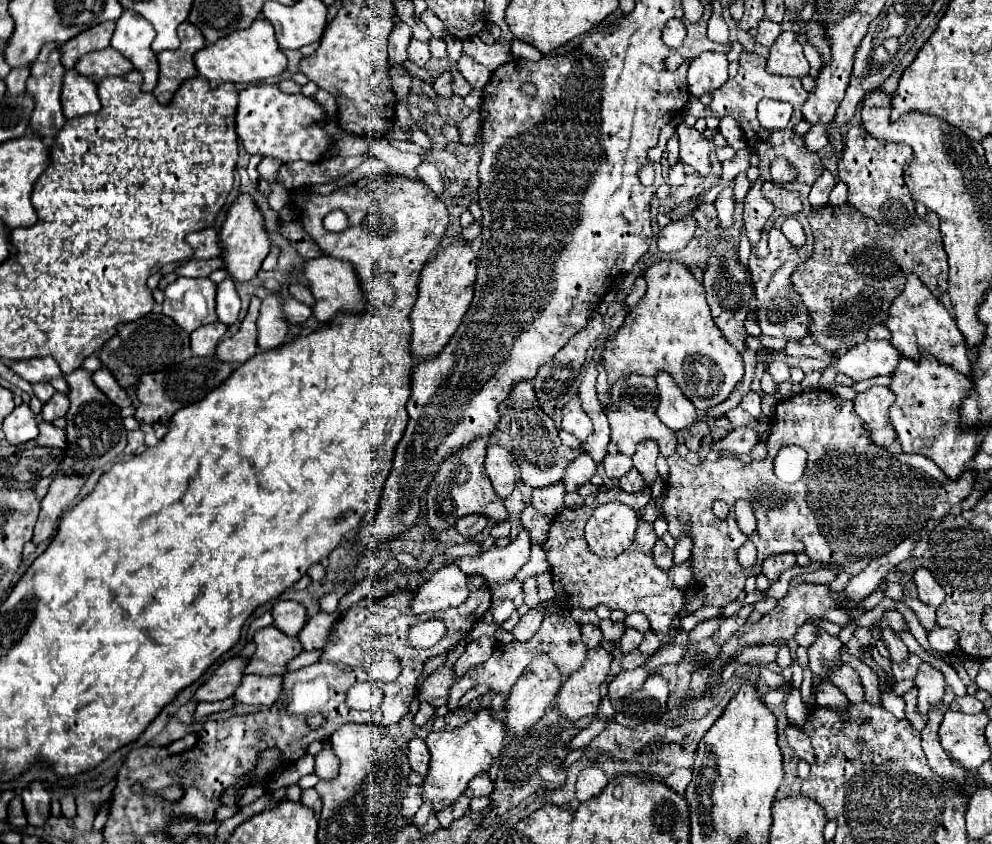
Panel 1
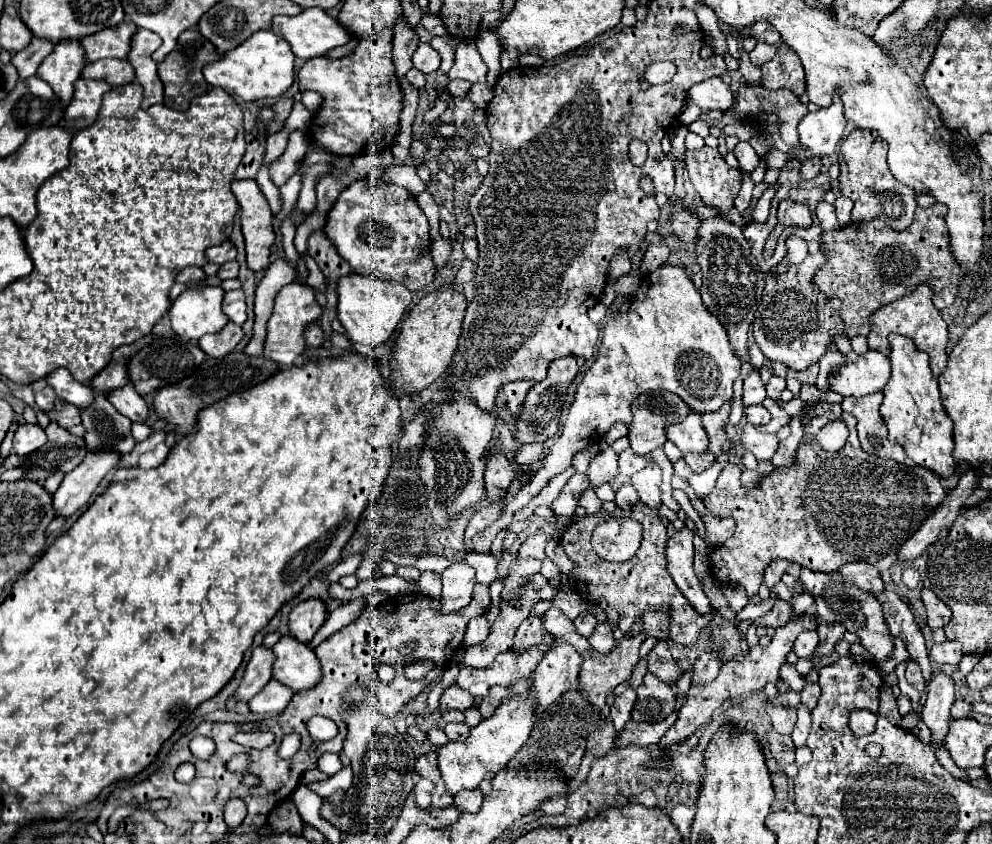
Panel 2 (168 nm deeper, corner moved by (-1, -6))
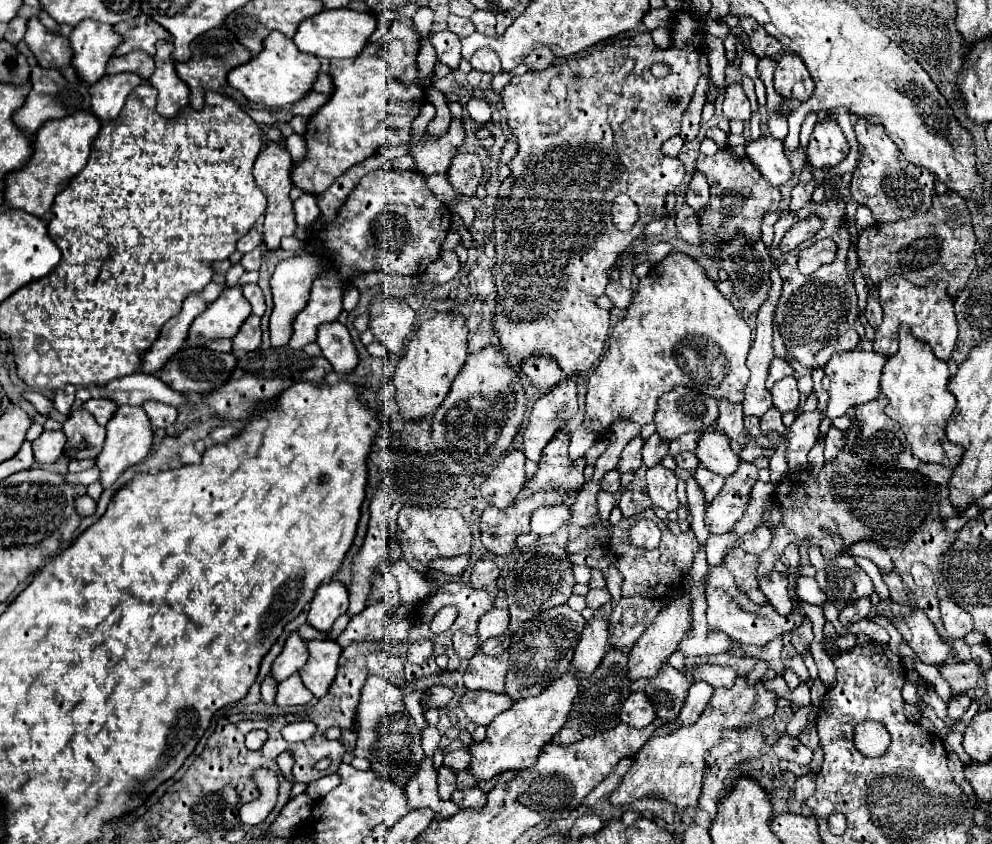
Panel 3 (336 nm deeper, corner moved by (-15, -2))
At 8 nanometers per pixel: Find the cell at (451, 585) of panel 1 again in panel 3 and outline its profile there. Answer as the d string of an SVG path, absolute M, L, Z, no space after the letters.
M477 560L473 566L469 584L471 584L471 588L477 588L477 590L487 588L487 586L495 584L499 580L499 576L501 576L501 570L493 560Z

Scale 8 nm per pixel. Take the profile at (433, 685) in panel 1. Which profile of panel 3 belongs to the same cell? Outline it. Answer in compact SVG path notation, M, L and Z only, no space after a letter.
M467 690L459 702L465 714L469 716L469 720L473 720L475 724L483 724L483 726L491 724L491 720L497 714L513 706L513 700L507 694L491 694L487 690Z

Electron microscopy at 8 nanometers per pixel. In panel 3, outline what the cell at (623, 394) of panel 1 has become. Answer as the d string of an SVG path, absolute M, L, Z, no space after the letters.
M679 386L659 398L655 426L663 438L675 440L685 432L711 426L717 418L719 410L715 398L695 392L693 388Z

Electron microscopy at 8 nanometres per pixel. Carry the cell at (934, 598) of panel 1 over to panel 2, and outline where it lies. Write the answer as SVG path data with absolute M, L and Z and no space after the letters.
M923 588L923 590L921 590L921 600L923 600L925 608L927 608L927 626L929 626L931 630L943 628L943 626L949 622L949 618L951 618L949 606L943 604L943 602L933 594L931 588Z

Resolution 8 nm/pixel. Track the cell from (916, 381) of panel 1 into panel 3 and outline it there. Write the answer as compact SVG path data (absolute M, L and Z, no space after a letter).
M907 326L899 328L899 350L891 358L887 358L881 372L881 394L889 400L885 406L885 414L901 424L901 430L911 444L911 452L929 464L941 464L949 470L959 464L959 456L963 448L955 448L943 432L943 424L955 410L955 398L951 396L949 384L949 366L947 362L935 358L931 348L921 340L913 338Z

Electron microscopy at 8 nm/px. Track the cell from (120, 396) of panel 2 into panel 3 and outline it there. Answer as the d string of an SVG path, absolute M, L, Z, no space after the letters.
M153 400L143 404L143 410L147 412L153 428L167 428L177 420L177 408L171 408L171 406L153 402Z

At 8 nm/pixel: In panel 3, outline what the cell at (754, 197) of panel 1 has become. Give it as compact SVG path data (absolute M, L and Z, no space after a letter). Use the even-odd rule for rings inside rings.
M839 198L837 202L825 200L823 204L807 204L807 208L799 213L785 210L779 218L779 222L774 225L773 256L779 262L779 272L783 278L783 296L779 298L775 320L781 326L781 336L785 340L785 348L791 358L801 362L803 366L825 366L829 358L837 352L843 350L853 350L859 344L859 334L855 332L855 318L857 318L857 292L855 292L855 282L847 272L847 252L851 246L849 232L845 228L845 202ZM800 216L817 216L823 220L823 228L809 240L801 242L795 252L781 254L779 244L785 232L795 224ZM821 238L833 238L837 244L837 256L833 264L821 266L817 272L811 276L801 276L797 270L797 252L803 248L809 248ZM831 318L831 322L829 322Z

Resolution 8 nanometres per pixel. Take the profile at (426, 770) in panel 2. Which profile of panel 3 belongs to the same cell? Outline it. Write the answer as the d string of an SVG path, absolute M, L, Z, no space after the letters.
M467 750L447 752L447 754L445 754L445 760L443 760L443 764L449 766L451 770L455 770L455 774L457 774L457 772L463 772L463 770L469 770L469 766L471 766L469 762L471 762L471 754L469 754Z

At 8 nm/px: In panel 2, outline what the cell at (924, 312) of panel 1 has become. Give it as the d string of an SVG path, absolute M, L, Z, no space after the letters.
M919 284L911 294L903 296L901 300L893 302L893 304L887 304L883 306L881 310L877 310L877 314L873 314L871 318L871 332L869 332L869 346L873 350L881 350L881 352L887 352L887 336L891 332L897 332L897 334L903 334L903 336L909 336L915 346L923 352L929 354L929 360L931 360L931 370L935 376L939 376L947 362L949 362L949 354L947 354L947 344L949 344L949 330L947 330L947 324L945 320L941 318L939 310L933 306L931 302L931 290L927 284Z

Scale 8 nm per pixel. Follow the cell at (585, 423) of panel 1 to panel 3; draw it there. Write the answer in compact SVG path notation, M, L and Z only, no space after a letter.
M671 250L663 262L655 264L651 272L641 278L627 318L613 326L609 348L587 382L585 418L597 418L601 422L601 434L605 434L615 420L631 420L645 426L655 416L655 400L675 386L695 386L717 400L727 398L731 402L741 402L749 376L745 366L749 346L751 328L747 320L739 316L737 308L717 290L715 282L693 258L685 252Z

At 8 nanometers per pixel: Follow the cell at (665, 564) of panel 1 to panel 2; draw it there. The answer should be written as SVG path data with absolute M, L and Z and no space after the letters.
M683 528L675 536L671 536L665 548L665 556L667 570L679 586L679 590L683 592L683 596L693 604L693 608L697 608L697 612L709 614L711 604L703 594L701 582L693 572L693 532Z

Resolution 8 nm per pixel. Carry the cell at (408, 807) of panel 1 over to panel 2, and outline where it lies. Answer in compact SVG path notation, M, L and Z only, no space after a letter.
M421 778L415 788L413 788L413 794L415 794L415 802L419 806L419 810L427 810L431 806L431 792L433 792L433 782L431 780L425 780Z

